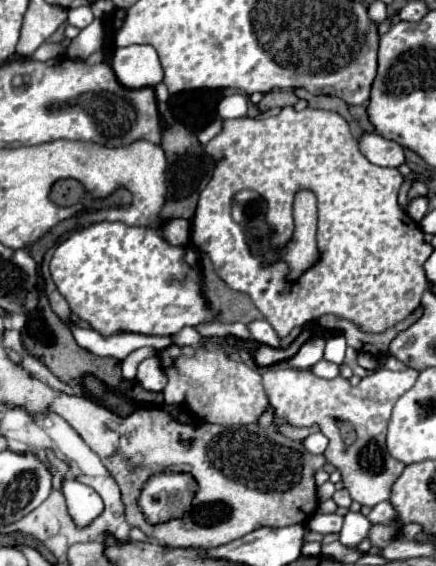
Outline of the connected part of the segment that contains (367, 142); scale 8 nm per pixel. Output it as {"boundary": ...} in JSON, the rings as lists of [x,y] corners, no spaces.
{"boundary":[[[365,133],[361,139],[359,139],[359,147],[363,151],[363,155],[379,165],[379,167],[401,167],[405,163],[405,153],[403,153],[403,147],[395,141],[389,141],[389,139],[383,139],[381,135],[375,135],[375,133]]]}

